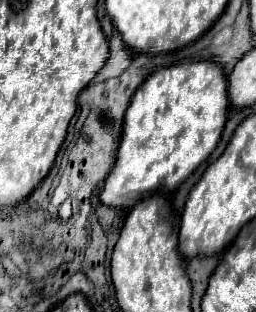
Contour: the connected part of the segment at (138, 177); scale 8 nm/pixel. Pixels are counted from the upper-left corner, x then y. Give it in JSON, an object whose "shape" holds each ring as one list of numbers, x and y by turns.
{"shape":[[213,61,179,63,151,73,125,113,117,161,99,195,101,203,131,209,147,193,177,189,217,147,227,121,227,105,227,77]]}

